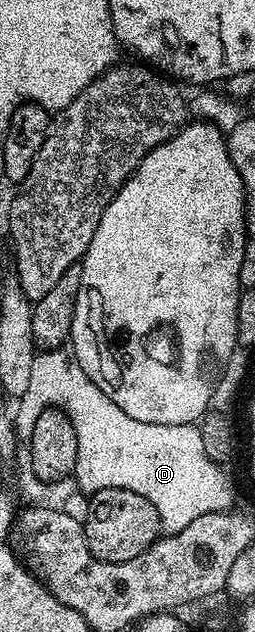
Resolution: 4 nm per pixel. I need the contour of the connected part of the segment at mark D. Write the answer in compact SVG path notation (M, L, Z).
M42 350L35 355L32 362L32 379L28 382L28 390L20 398L19 404L22 404L18 408L19 414L27 416L27 418L44 414L46 408L59 408L61 412L68 414L68 418L76 430L76 436L82 436L82 440L102 440L102 456L110 456L110 460L118 460L118 476L114 476L114 480L118 480L118 488L132 490L144 498L148 498L148 502L152 502L152 506L156 506L156 514L160 514L163 533L179 532L184 530L184 526L188 526L188 522L192 522L192 518L200 518L200 514L208 514L209 512L225 512L233 505L230 503L234 500L234 492L230 489L230 484L226 481L225 474L221 472L223 469L220 467L220 464L210 458L207 451L204 450L201 430L198 426L194 424L164 426L163 424L153 424L152 422L136 422L136 418L128 418L128 414L124 414L124 410L120 410L120 406L116 406L116 402L112 402L112 398L108 398L108 394L104 394L100 390L100 386L96 386L96 382L92 382L92 378L88 378L88 374L84 374L80 362L74 359L69 351Z

